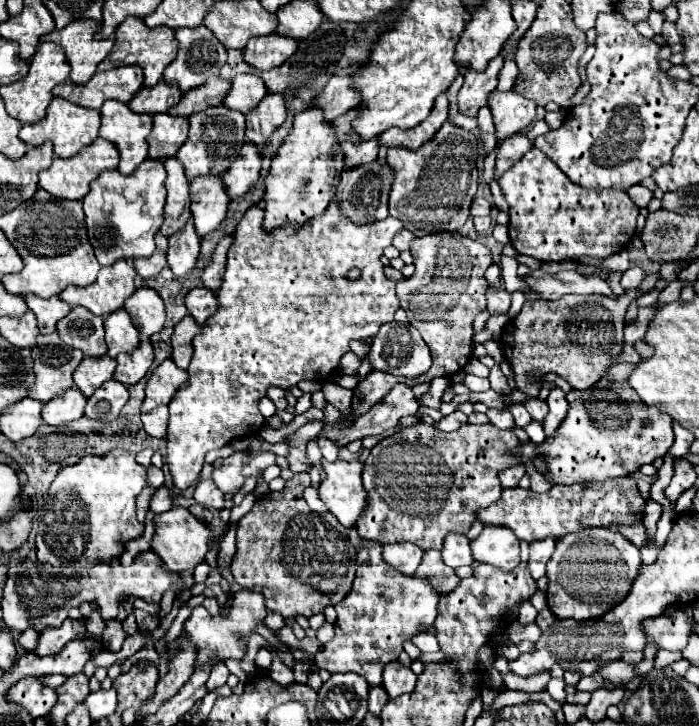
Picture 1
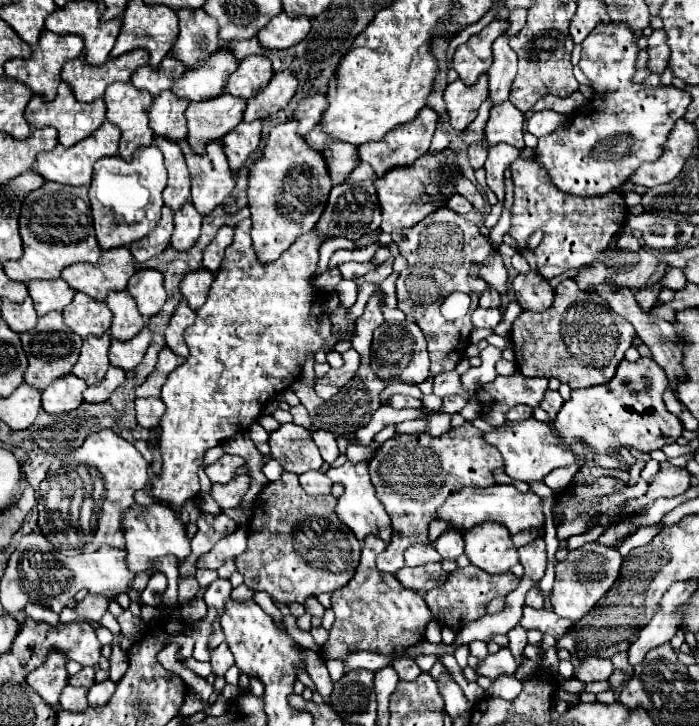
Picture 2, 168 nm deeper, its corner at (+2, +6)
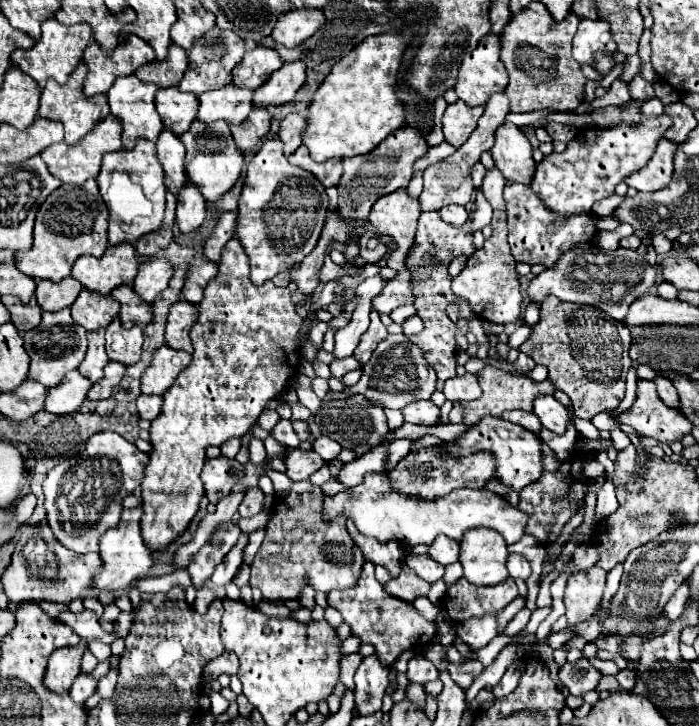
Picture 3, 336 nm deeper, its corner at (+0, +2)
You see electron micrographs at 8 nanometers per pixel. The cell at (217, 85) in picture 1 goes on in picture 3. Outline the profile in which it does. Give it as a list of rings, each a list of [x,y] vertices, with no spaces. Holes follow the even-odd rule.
[[[211,28],[201,40],[195,40],[191,52],[189,52],[189,66],[185,70],[185,76],[179,84],[179,90],[183,92],[193,92],[195,96],[215,90],[215,88],[223,88],[231,84],[231,70],[241,62],[241,58],[245,56],[245,42],[229,30],[219,30],[219,28]]]

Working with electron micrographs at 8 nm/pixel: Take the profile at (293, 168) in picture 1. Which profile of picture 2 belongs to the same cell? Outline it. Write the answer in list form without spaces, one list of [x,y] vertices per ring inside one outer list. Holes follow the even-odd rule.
[[[287,120],[271,128],[265,140],[261,158],[251,164],[249,188],[247,188],[247,200],[249,200],[249,210],[251,210],[251,240],[253,240],[255,254],[263,266],[277,260],[301,234],[307,234],[309,230],[315,228],[319,216],[325,210],[331,188],[333,184],[327,176],[327,166],[321,152],[315,152],[313,148],[305,144],[305,140],[301,140],[301,136],[297,134],[295,120]]]

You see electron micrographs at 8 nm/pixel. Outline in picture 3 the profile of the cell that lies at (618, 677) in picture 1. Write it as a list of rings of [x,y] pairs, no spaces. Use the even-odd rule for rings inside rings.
[[[585,658],[577,660],[575,664],[565,664],[557,672],[557,680],[569,690],[569,694],[575,696],[583,696],[585,692],[595,690],[601,676],[603,674]]]

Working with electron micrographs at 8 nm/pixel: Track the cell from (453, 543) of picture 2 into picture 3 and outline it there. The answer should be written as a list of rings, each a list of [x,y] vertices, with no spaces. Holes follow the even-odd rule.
[[[437,536],[437,540],[429,546],[429,556],[443,566],[453,564],[459,560],[459,542],[449,540],[447,536]]]

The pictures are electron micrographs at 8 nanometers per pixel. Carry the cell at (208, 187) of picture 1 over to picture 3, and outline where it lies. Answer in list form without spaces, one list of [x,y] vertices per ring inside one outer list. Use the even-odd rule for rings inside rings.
[[[193,120],[191,128],[185,134],[181,134],[179,138],[187,148],[185,170],[187,170],[189,182],[199,188],[199,192],[205,196],[207,202],[219,200],[227,190],[231,190],[235,186],[235,182],[239,180],[241,170],[243,170],[243,154],[233,144],[229,126],[225,122],[203,124],[199,120]]]

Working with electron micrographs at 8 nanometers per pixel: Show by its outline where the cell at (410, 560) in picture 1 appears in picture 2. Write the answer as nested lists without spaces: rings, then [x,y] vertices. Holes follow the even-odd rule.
[[[413,544],[405,552],[405,564],[407,566],[423,566],[423,564],[429,564],[429,562],[439,562],[439,560],[443,560],[443,558],[429,544]]]

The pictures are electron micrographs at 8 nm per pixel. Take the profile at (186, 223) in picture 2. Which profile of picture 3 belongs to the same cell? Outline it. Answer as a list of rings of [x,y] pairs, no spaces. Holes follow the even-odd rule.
[[[187,184],[179,194],[177,194],[177,228],[185,234],[195,232],[205,220],[205,198],[193,184]]]

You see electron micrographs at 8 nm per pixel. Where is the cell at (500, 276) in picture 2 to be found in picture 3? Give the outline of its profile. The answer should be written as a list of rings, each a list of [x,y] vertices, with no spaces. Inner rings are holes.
[[[497,166],[489,168],[481,188],[483,188],[487,202],[495,210],[493,220],[491,220],[493,236],[489,240],[485,240],[485,244],[479,250],[475,250],[475,254],[467,260],[461,274],[453,278],[453,292],[457,296],[465,298],[481,320],[489,320],[489,322],[497,322],[497,324],[517,322],[519,306],[521,306],[519,276],[517,276],[515,260],[511,256],[509,244],[507,244],[507,216],[505,216],[505,202],[503,202],[503,186],[505,186],[505,178],[501,176],[501,170]]]

